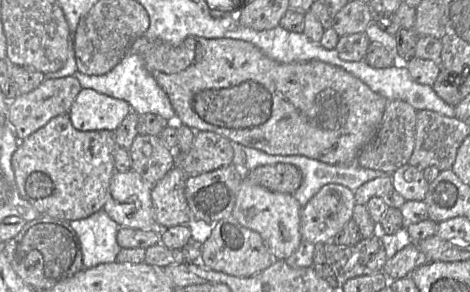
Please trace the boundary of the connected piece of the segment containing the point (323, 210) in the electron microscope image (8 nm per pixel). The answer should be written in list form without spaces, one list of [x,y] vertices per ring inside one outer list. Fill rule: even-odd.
[[[340,184],[322,187],[301,209],[302,241],[312,244],[330,241],[352,219],[354,192]]]

